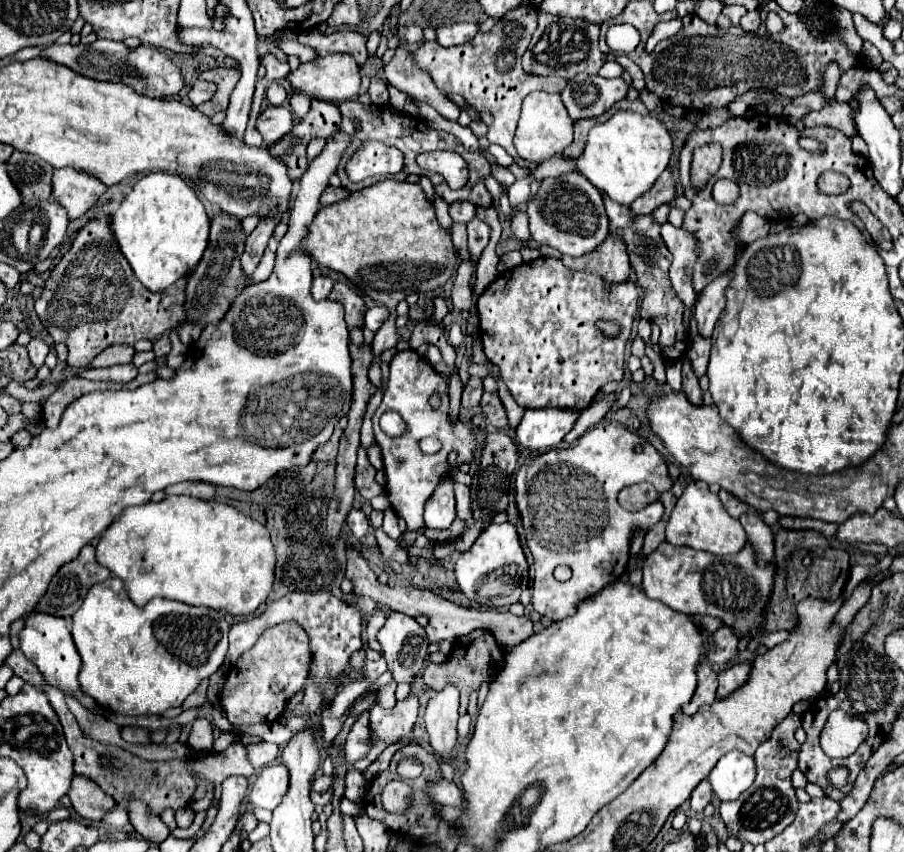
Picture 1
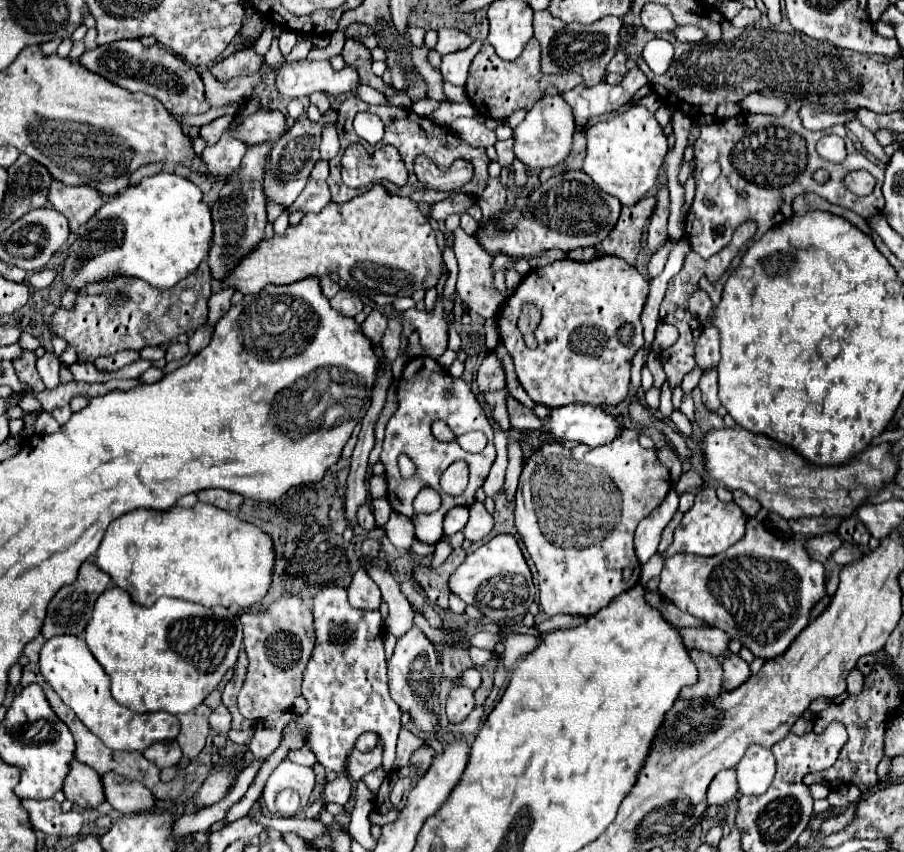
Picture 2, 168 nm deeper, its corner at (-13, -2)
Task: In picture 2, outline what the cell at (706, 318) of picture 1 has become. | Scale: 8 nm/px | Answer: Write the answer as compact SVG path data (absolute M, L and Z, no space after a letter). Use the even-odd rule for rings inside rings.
M704 326L702 336L696 342L694 348L694 358L696 358L696 366L706 370L712 370L718 366L720 362L720 338L718 338L718 330L714 326Z

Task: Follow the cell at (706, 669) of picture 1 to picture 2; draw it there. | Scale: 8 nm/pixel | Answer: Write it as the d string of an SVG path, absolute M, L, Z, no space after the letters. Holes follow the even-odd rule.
M690 650L690 658L698 668L698 682L682 688L680 696L690 698L712 698L722 692L722 666L716 656L708 656L700 650Z

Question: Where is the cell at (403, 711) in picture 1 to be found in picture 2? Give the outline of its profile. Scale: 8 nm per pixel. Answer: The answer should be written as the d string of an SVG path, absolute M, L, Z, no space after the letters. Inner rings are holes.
M378 742L378 746L370 754L352 750L352 754L348 756L348 778L352 782L358 782L364 774L372 772L380 764L382 764L382 742Z

